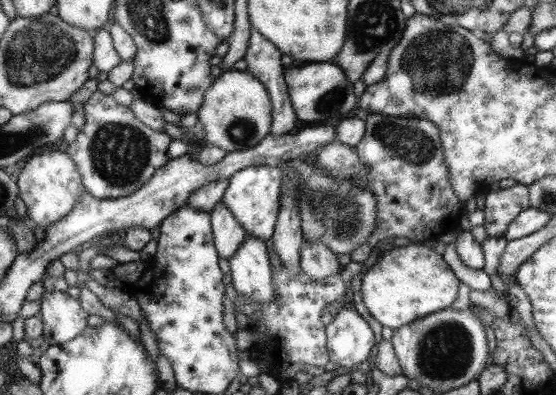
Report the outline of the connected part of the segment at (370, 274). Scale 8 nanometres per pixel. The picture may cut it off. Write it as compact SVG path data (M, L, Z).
M421 244L394 247L384 255L376 255L375 264L363 271L361 280L362 301L364 301L366 311L383 327L389 327L393 331L413 323L417 319L447 309L456 301L458 287L460 287L456 273L450 271L441 250L435 250Z

